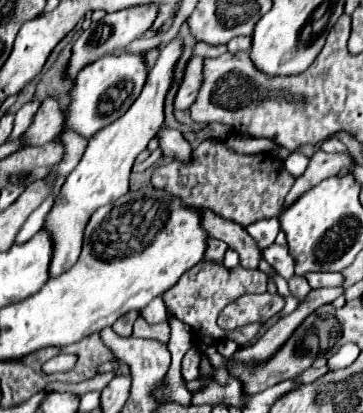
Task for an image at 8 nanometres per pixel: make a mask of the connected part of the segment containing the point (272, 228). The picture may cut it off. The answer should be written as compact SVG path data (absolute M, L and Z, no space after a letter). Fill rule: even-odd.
M262 219L262 221L256 221L250 227L246 227L246 231L256 239L258 247L266 249L274 243L274 239L280 231L280 223L278 223L278 219Z

